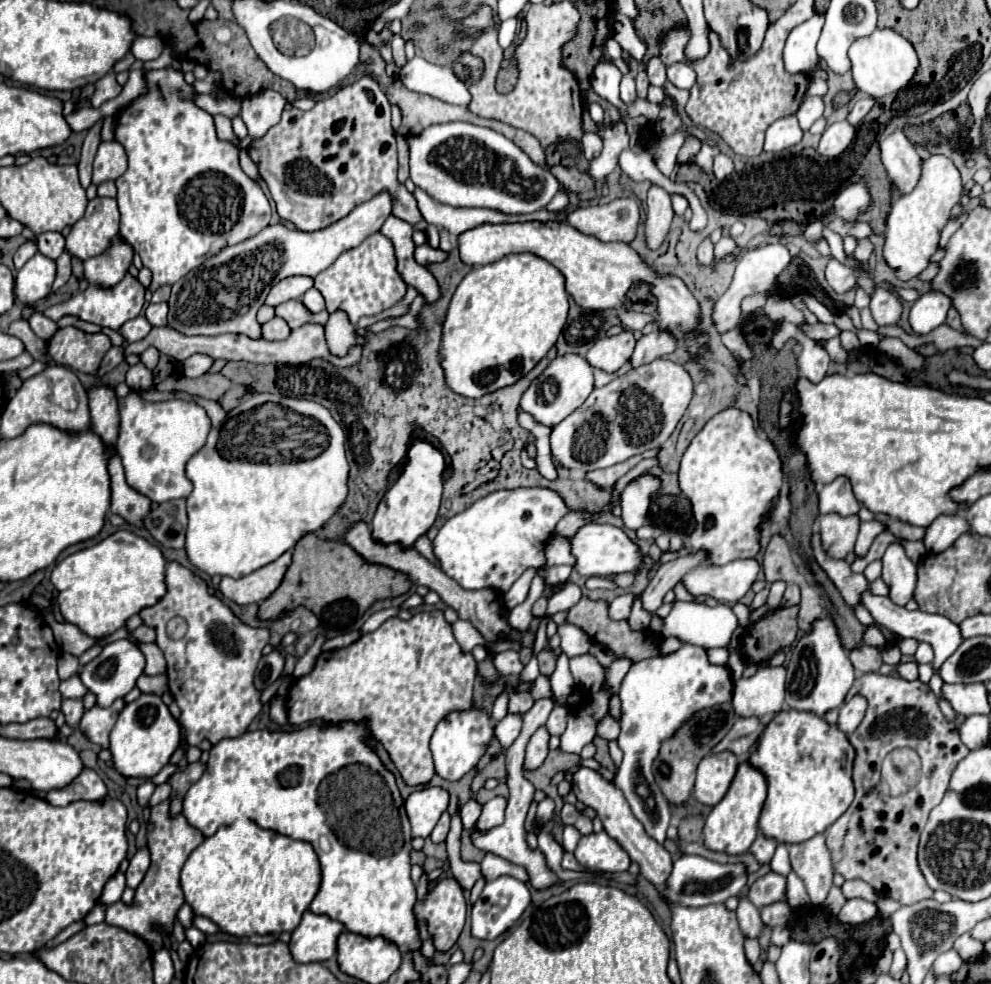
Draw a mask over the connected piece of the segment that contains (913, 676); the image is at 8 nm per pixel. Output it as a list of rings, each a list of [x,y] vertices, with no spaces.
[[[900,662],[896,666],[896,670],[901,677],[908,681],[914,681],[919,678],[918,665],[914,662]]]

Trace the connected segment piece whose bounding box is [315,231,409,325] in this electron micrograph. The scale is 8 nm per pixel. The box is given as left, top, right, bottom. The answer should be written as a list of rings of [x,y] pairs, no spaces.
[[[379,231],[369,235],[359,247],[341,253],[331,267],[327,267],[315,277],[315,289],[321,291],[327,303],[327,311],[347,313],[353,325],[365,315],[373,317],[397,305],[405,297],[407,287],[409,285],[397,271],[397,257],[393,243]]]

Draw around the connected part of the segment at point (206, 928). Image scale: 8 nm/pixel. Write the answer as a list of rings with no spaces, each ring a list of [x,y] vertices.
[[[197,915],[197,917],[195,917],[193,925],[195,925],[197,929],[201,929],[203,933],[207,933],[207,935],[213,935],[213,933],[217,933],[217,931],[219,931],[219,927],[217,927],[213,921],[209,921],[207,917],[201,917],[201,915]]]

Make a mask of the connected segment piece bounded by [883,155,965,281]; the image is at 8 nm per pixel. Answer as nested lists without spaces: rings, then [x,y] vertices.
[[[933,155],[931,159],[923,161],[921,181],[913,193],[899,197],[897,191],[893,191],[883,257],[893,271],[899,271],[899,281],[911,281],[927,269],[933,253],[939,249],[939,237],[951,217],[951,209],[961,201],[963,195],[965,189],[961,185],[959,171],[951,159],[943,155]]]

